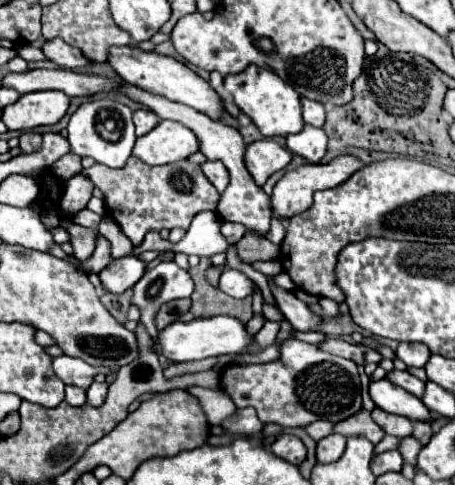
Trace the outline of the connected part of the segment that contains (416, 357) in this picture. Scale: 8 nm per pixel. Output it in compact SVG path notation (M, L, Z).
M400 342L398 350L396 350L396 356L400 360L404 360L406 366L424 366L430 358L430 350L420 342L416 342L416 344Z

